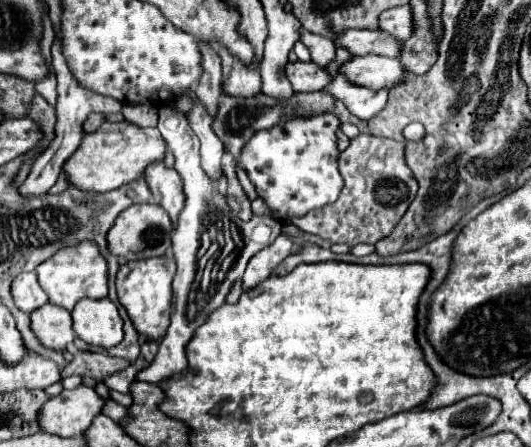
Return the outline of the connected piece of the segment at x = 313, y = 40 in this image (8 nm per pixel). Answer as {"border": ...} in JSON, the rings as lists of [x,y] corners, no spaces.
{"border":[[[300,26],[298,32],[300,32],[300,42],[304,42],[304,44],[308,46],[310,54],[312,54],[312,60],[314,60],[316,64],[326,66],[326,64],[330,64],[330,62],[334,60],[336,48],[334,48],[332,40],[326,40],[326,38],[322,38],[322,36],[318,36],[318,34],[312,34],[312,32],[308,32],[308,30],[302,28],[302,26]]]}

